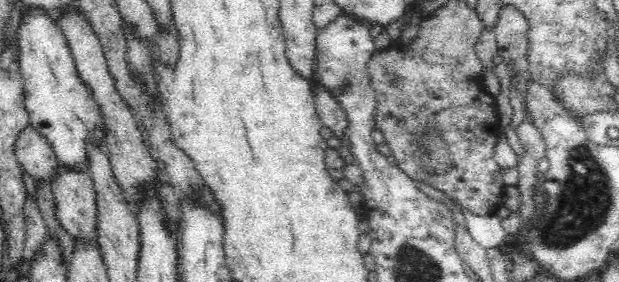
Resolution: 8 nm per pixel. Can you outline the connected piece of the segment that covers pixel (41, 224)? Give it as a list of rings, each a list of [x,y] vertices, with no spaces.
[[[27,192],[24,207],[22,208],[24,218],[24,229],[26,229],[26,238],[24,238],[24,258],[30,258],[32,252],[38,252],[38,248],[44,242],[44,236],[47,236],[47,226],[44,218],[38,209],[35,198]]]

